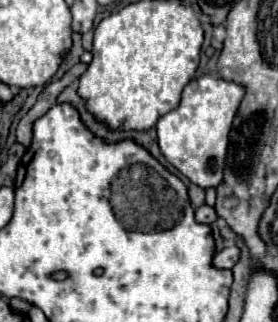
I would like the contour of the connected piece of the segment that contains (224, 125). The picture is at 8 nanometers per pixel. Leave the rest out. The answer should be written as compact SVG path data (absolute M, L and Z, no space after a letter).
M200 76L188 82L182 92L182 100L178 108L164 114L158 124L158 144L166 160L176 166L192 184L200 188L218 188L226 168L228 140L234 116L244 98L244 88L240 84L214 78Z

